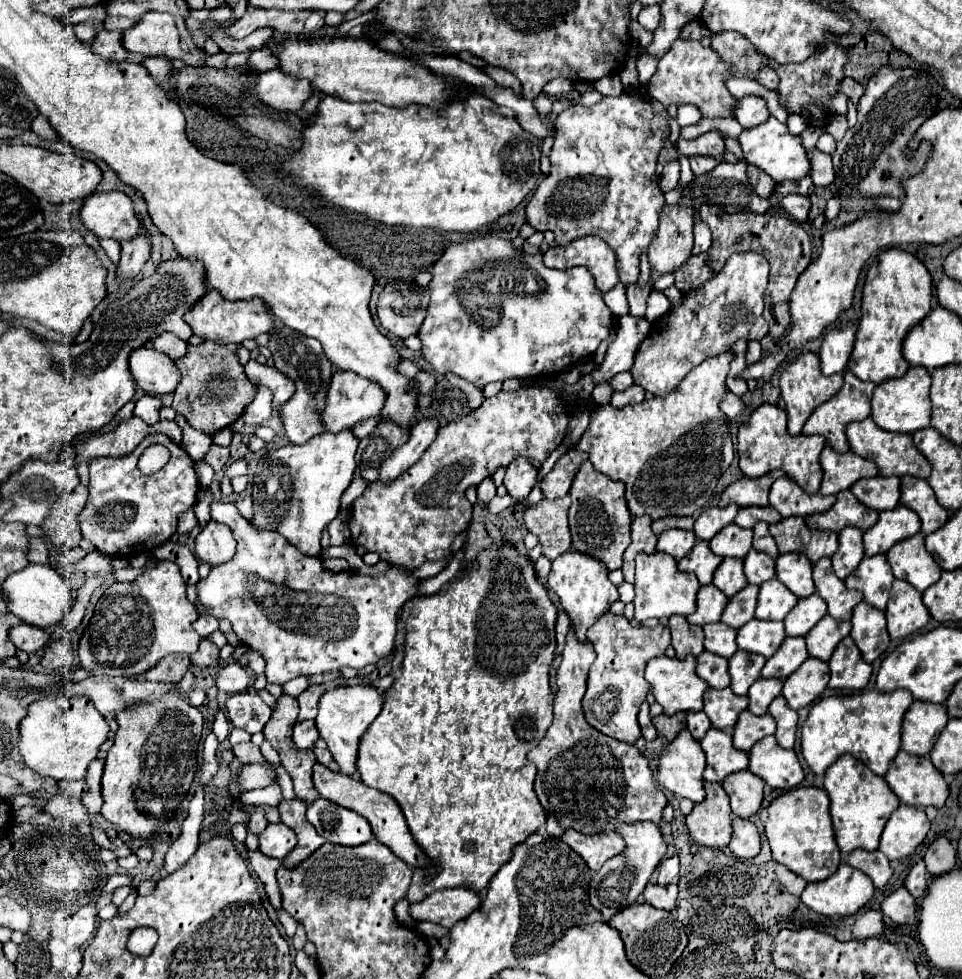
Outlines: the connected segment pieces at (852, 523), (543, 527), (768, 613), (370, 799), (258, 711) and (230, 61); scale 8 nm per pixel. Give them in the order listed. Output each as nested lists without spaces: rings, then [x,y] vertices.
[[[840,491],[834,507],[826,513],[806,517],[806,525],[820,531],[842,531],[844,527],[858,527],[862,531],[868,531],[872,525],[876,525],[876,519],[878,513],[858,503],[852,491]]]
[[[542,499],[538,505],[530,505],[524,511],[526,529],[538,537],[542,545],[542,553],[554,561],[562,553],[566,553],[572,545],[570,529],[568,529],[568,509],[570,499]]]
[[[776,577],[768,583],[760,585],[758,605],[756,605],[756,619],[770,619],[770,621],[784,621],[784,617],[792,611],[798,597],[792,595]]]
[[[320,763],[314,765],[314,787],[320,793],[320,797],[330,799],[332,803],[338,803],[340,807],[352,809],[352,811],[360,813],[362,817],[366,817],[368,823],[372,825],[372,833],[376,835],[376,839],[380,843],[384,843],[386,847],[390,847],[402,861],[406,861],[412,867],[428,867],[428,859],[424,857],[424,853],[414,843],[414,839],[410,835],[410,829],[406,825],[404,813],[400,811],[400,805],[392,797],[388,797],[388,795],[384,795],[384,793],[380,793],[376,789],[366,787],[362,781],[358,781],[358,779],[354,779],[350,775],[334,773],[334,771],[330,771],[328,767],[324,767]]]
[[[248,691],[230,695],[226,701],[226,711],[230,723],[246,729],[248,733],[260,733],[270,719],[270,707],[258,695],[250,695]]]
[[[146,11],[130,29],[122,31],[124,39],[124,47],[132,53],[140,53],[144,57],[150,57],[150,55],[164,55],[168,59],[180,59],[184,61],[186,65],[194,65],[194,67],[216,67],[216,69],[226,69],[226,67],[244,67],[246,65],[246,59],[250,55],[250,51],[246,53],[218,53],[218,55],[208,55],[204,49],[196,47],[196,43],[192,41],[192,35],[190,31],[186,29],[186,23],[184,23],[184,17],[176,17],[176,15],[170,15],[170,13],[160,13],[160,11]]]

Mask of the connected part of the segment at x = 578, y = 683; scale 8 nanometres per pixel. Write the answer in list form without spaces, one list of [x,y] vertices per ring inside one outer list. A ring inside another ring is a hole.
[[[570,627],[562,661],[556,671],[558,695],[554,699],[554,721],[538,747],[528,753],[528,761],[538,769],[534,791],[542,807],[552,813],[564,829],[572,827],[586,835],[596,831],[608,833],[614,831],[618,823],[630,821],[660,823],[666,795],[656,789],[656,781],[644,755],[636,745],[616,741],[590,727],[582,713],[586,675],[594,659],[596,653],[592,643],[580,643]]]

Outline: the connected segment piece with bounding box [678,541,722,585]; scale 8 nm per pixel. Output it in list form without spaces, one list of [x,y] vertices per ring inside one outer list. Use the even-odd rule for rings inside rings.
[[[698,541],[692,551],[678,561],[678,569],[680,571],[690,571],[696,573],[700,585],[710,585],[712,583],[712,575],[716,571],[716,567],[722,563],[722,557],[714,555],[708,547],[706,541]]]

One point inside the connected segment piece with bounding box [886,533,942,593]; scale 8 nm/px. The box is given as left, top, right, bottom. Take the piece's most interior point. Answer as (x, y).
(909, 560)

